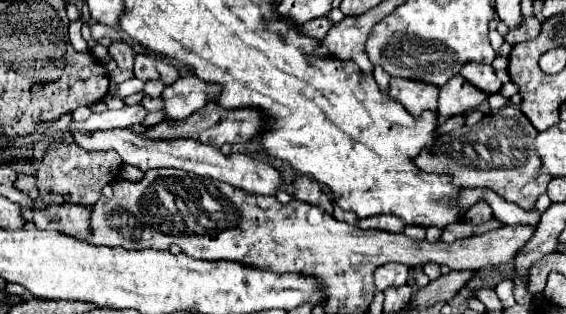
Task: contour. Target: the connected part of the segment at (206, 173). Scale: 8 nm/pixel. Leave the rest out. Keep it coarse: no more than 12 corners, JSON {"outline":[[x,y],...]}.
{"outline":[[131,129],[73,131],[85,151],[121,155],[143,171],[173,167],[273,195],[279,171],[195,139]]}

